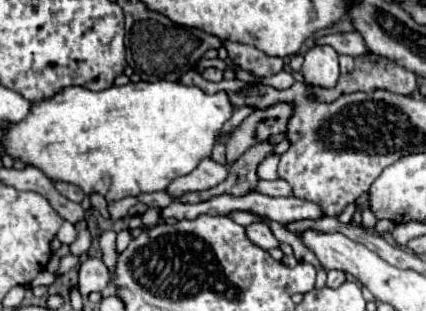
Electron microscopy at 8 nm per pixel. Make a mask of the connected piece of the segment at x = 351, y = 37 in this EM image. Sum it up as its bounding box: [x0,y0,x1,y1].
[316,31,364,55]

